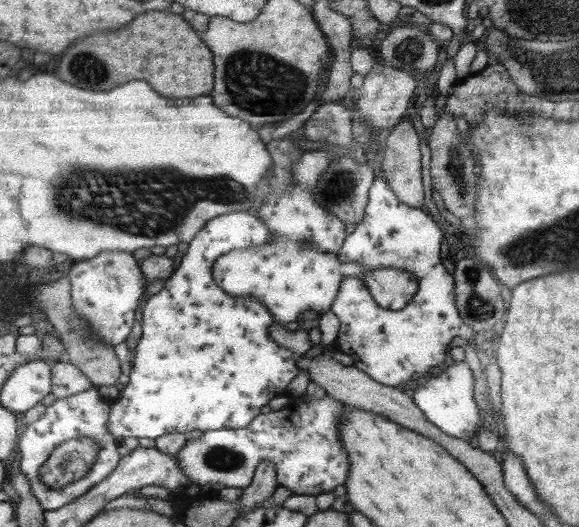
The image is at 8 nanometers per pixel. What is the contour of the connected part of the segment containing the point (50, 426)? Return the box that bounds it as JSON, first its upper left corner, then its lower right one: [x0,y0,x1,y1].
[16,386,122,511]

